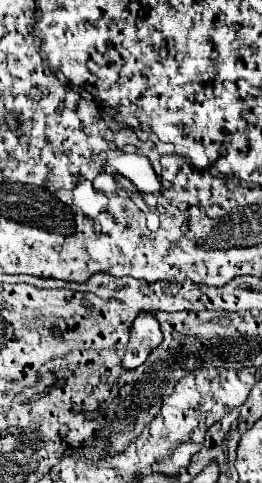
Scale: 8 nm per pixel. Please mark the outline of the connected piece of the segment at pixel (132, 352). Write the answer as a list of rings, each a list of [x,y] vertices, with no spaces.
[[[139,313],[139,317],[133,321],[131,327],[131,339],[123,357],[125,369],[139,367],[147,355],[159,347],[163,341],[163,333],[159,329],[159,321],[151,313]]]

